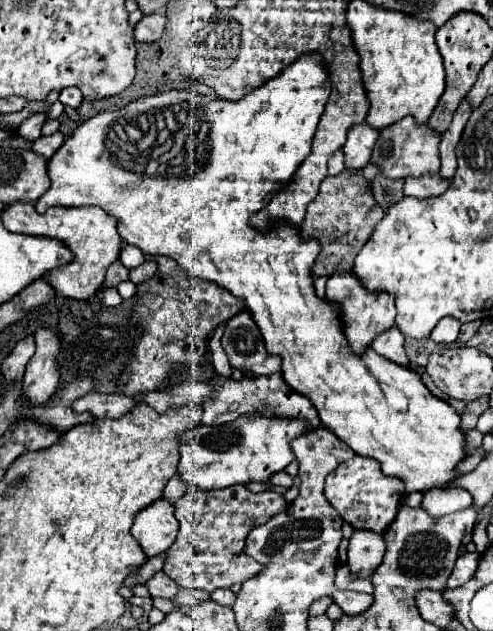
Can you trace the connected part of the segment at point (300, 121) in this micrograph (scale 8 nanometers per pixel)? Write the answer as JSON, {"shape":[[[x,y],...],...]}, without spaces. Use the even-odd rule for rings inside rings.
{"shape":[[[307,52],[303,56],[299,56],[293,64],[289,64],[281,74],[277,74],[275,78],[267,80],[263,86],[259,86],[257,90],[245,94],[241,100],[231,102],[231,100],[221,100],[221,98],[207,98],[201,94],[193,94],[189,90],[169,90],[169,92],[159,92],[153,96],[145,96],[139,100],[129,102],[125,108],[119,110],[111,110],[111,112],[99,112],[97,116],[85,120],[67,140],[65,144],[51,156],[49,160],[49,178],[51,178],[51,188],[45,192],[45,196],[41,196],[41,200],[35,202],[37,212],[45,212],[51,206],[99,206],[103,208],[109,216],[113,216],[117,220],[117,232],[119,236],[131,244],[137,246],[143,254],[159,254],[159,256],[169,256],[173,260],[177,260],[179,266],[183,266],[187,272],[191,272],[197,278],[209,280],[229,292],[233,292],[235,298],[241,298],[257,328],[263,334],[265,340],[265,348],[269,354],[275,354],[281,358],[281,374],[283,380],[289,384],[289,388],[293,388],[297,394],[309,398],[313,402],[313,406],[319,412],[321,424],[325,428],[329,428],[331,432],[335,432],[347,446],[353,448],[355,454],[361,456],[369,456],[373,460],[377,460],[381,464],[381,470],[389,476],[397,476],[405,482],[405,492],[427,492],[433,486],[445,486],[449,480],[455,478],[455,464],[459,460],[463,460],[465,456],[465,436],[461,432],[461,418],[459,414],[441,398],[433,396],[429,392],[429,388],[423,384],[421,376],[401,364],[395,364],[391,360],[387,360],[385,356],[377,354],[373,348],[367,348],[363,354],[353,352],[353,348],[347,342],[345,330],[343,330],[343,322],[339,316],[339,308],[337,304],[329,304],[327,298],[319,298],[315,294],[313,288],[313,262],[321,252],[321,242],[315,238],[303,238],[303,230],[295,224],[287,224],[285,220],[277,220],[273,222],[269,228],[265,230],[257,230],[253,228],[249,222],[249,218],[257,212],[261,212],[263,208],[267,208],[267,204],[271,202],[271,198],[275,194],[279,194],[293,178],[293,172],[299,168],[301,160],[305,160],[311,152],[311,140],[315,134],[315,126],[319,124],[319,116],[325,110],[325,104],[329,100],[329,90],[331,86],[331,74],[323,62],[323,56],[317,52]]]}

